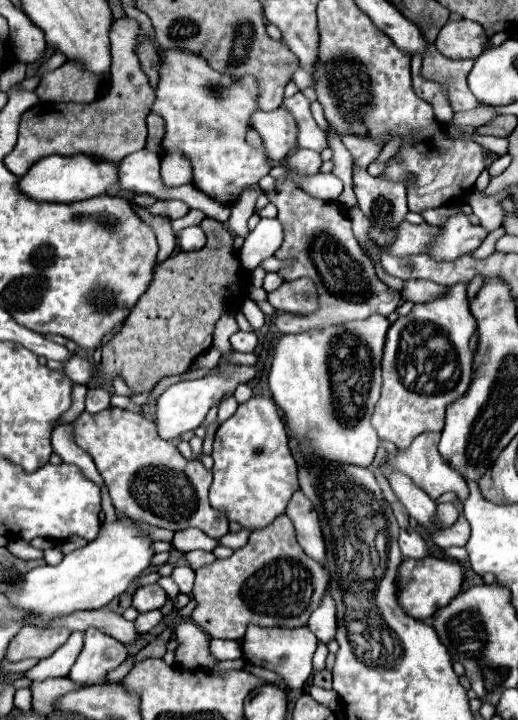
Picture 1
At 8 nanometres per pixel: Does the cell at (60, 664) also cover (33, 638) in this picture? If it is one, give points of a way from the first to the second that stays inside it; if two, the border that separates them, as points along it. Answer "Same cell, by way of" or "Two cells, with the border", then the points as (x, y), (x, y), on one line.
Two cells, with the border (39, 660), (53, 655), (61, 645), (67, 642), (72, 632)

